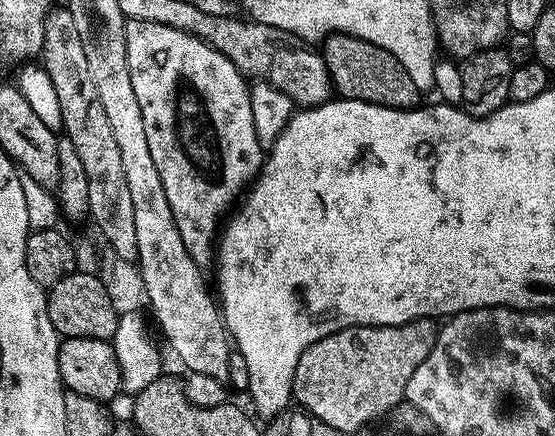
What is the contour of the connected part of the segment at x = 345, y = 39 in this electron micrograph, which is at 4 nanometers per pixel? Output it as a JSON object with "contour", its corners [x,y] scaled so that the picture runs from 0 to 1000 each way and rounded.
{"contour":[[[609,76],[584,87],[582,128],[586,149],[600,172],[605,211],[631,232],[665,232],[670,241],[688,241],[699,250],[748,250],[760,239],[760,206],[748,200],[741,172],[690,108],[661,99],[661,89],[636,85],[629,76]]]}

